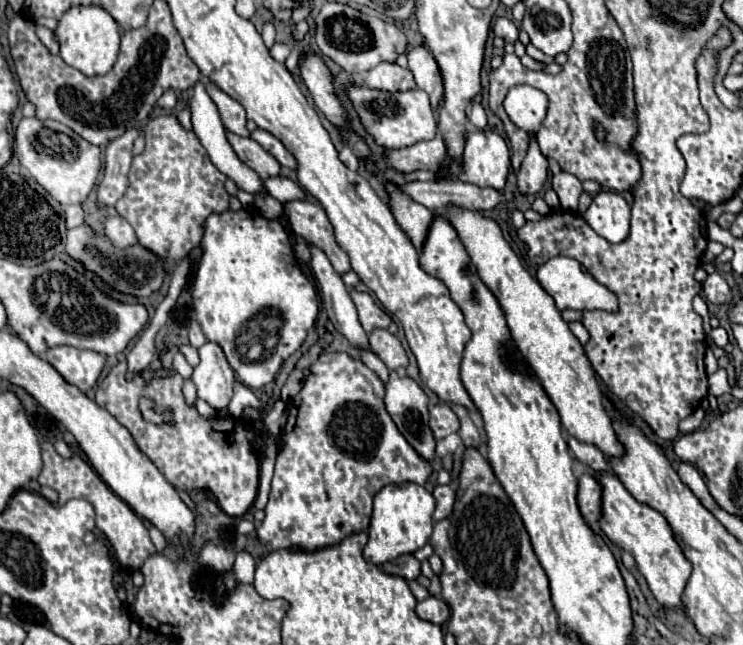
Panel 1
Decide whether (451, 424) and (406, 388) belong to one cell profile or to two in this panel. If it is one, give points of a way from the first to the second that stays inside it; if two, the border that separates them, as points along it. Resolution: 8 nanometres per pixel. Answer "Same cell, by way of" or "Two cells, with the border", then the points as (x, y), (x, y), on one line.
Two cells, with the border (429, 408), (429, 426), (433, 431), (436, 441)

